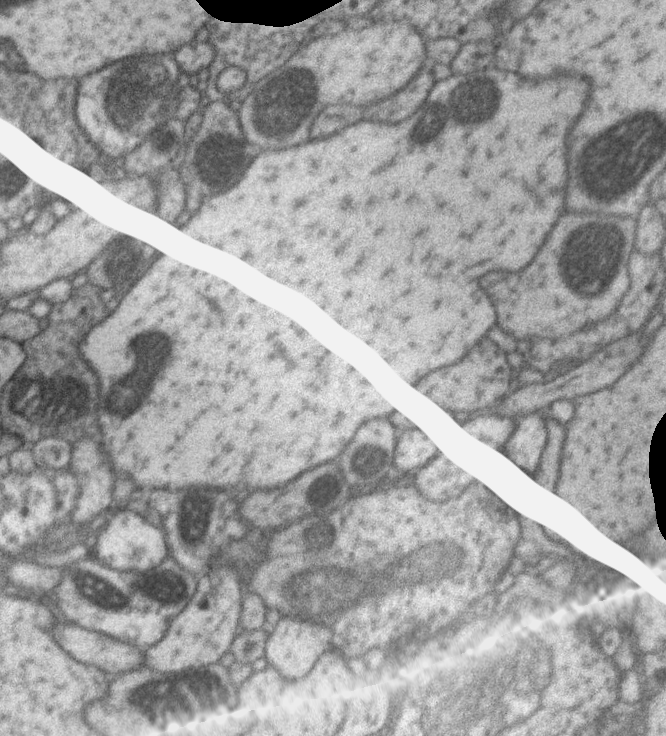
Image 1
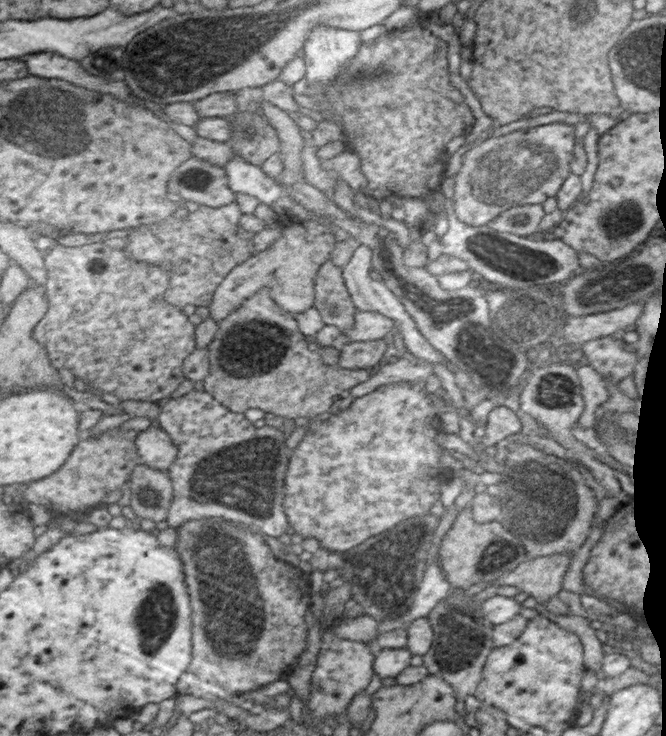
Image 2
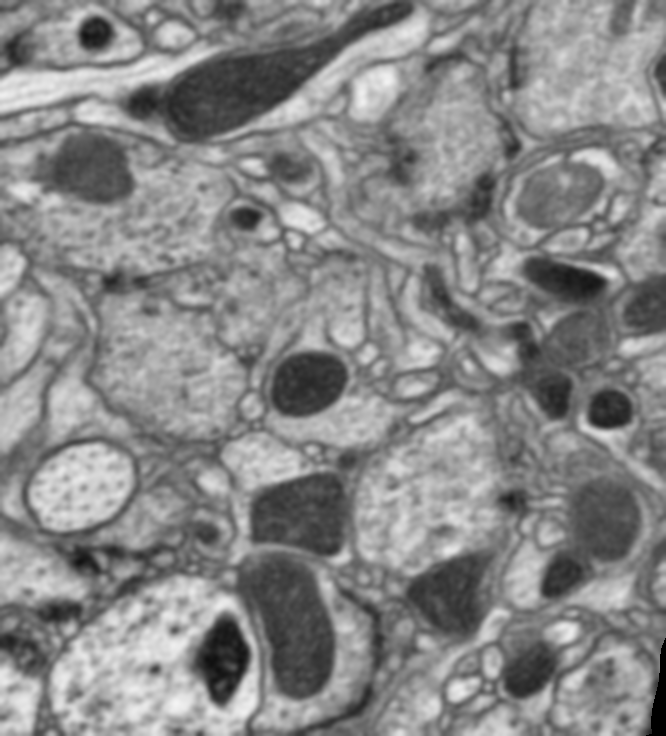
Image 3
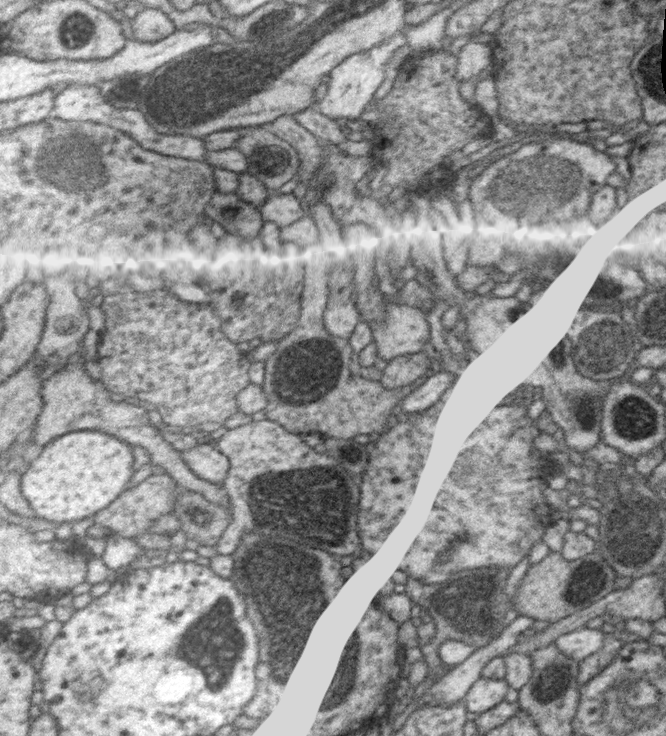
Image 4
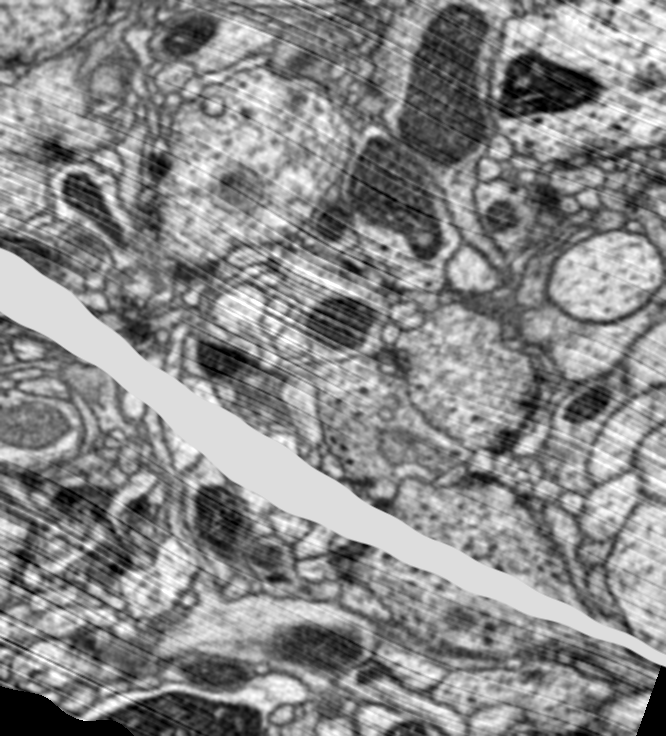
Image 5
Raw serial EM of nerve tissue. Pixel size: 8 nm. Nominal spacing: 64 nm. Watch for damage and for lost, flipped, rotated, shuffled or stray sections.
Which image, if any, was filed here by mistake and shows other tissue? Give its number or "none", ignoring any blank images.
1

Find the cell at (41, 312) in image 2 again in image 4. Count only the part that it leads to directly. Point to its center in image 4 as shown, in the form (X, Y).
(75, 402)

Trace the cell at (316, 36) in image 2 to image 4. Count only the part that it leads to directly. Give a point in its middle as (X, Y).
(350, 86)

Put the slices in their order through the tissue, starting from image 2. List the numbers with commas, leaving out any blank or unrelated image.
2, 3, 4, 5

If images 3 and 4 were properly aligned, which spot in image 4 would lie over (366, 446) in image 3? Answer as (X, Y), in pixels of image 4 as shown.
(367, 437)

